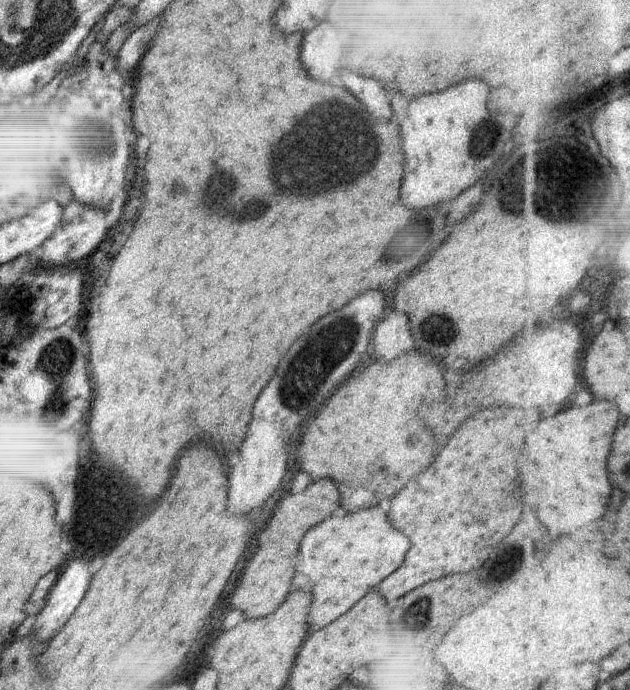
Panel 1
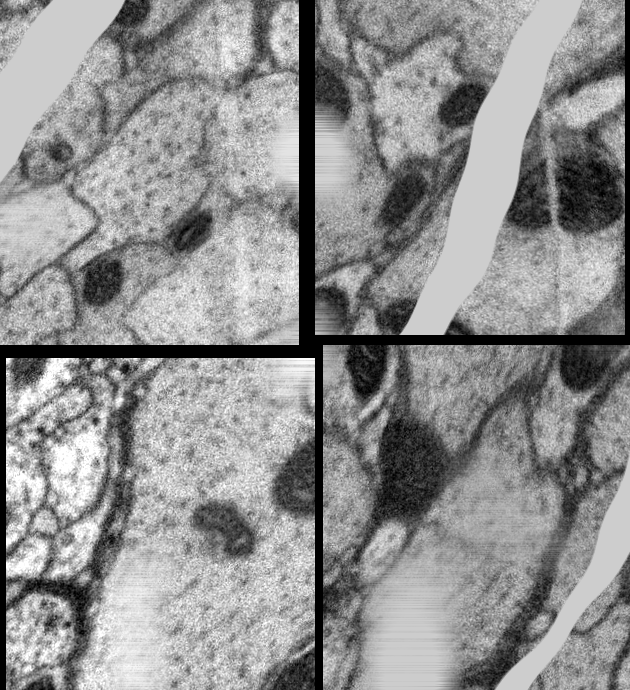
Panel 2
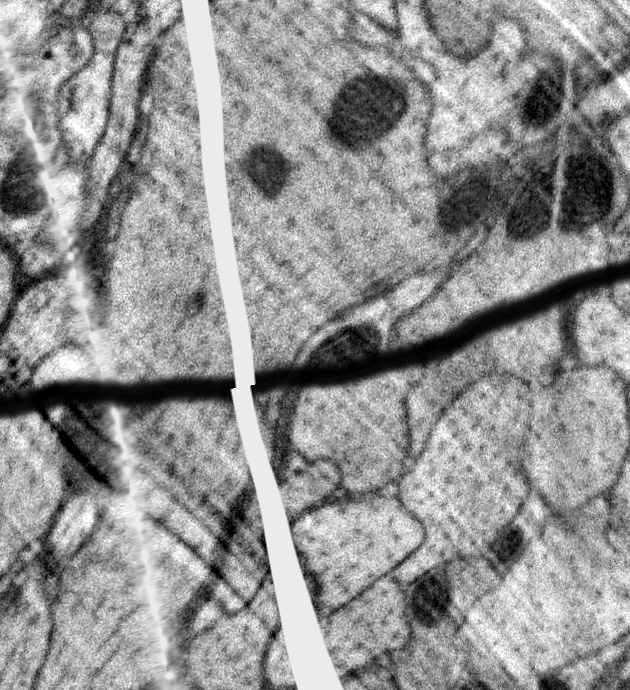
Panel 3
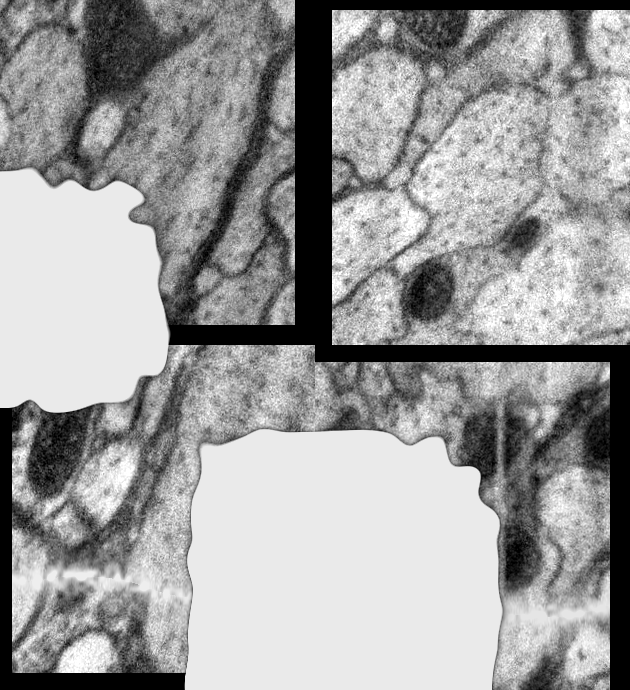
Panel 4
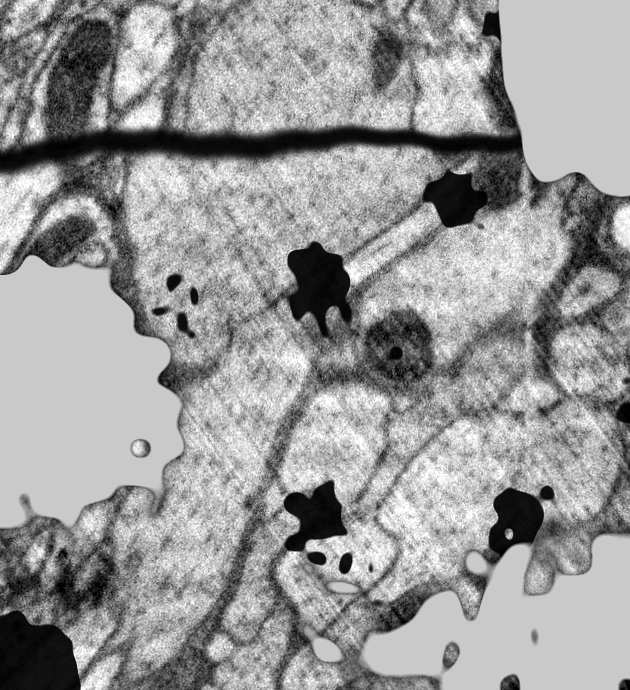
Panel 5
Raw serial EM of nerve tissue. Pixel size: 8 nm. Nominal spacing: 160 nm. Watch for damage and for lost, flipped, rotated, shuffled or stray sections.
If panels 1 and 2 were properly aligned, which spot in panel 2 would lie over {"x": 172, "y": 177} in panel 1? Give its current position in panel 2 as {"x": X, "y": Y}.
{"x": 153, "y": 522}

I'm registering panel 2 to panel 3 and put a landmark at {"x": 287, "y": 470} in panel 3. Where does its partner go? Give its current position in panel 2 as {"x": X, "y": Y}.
{"x": 583, "y": 490}

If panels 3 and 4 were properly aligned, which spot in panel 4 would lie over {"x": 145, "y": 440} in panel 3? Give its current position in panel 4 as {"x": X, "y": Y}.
{"x": 157, "y": 106}

